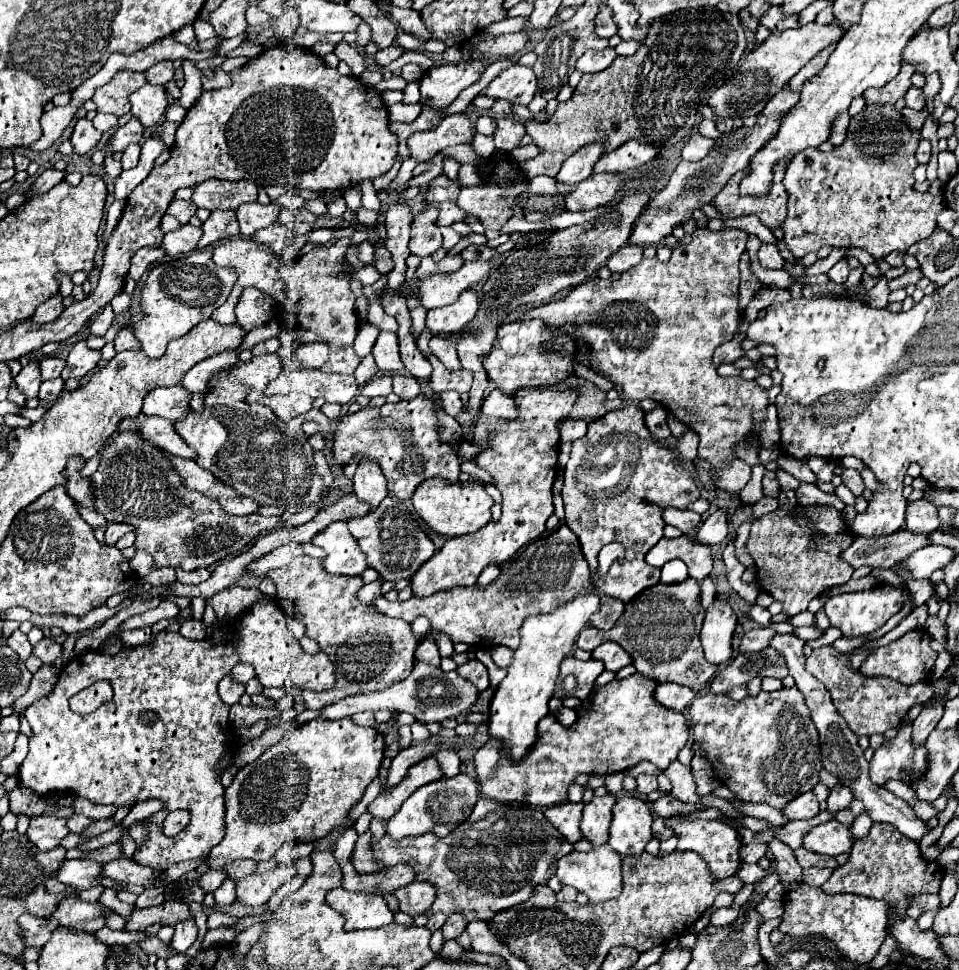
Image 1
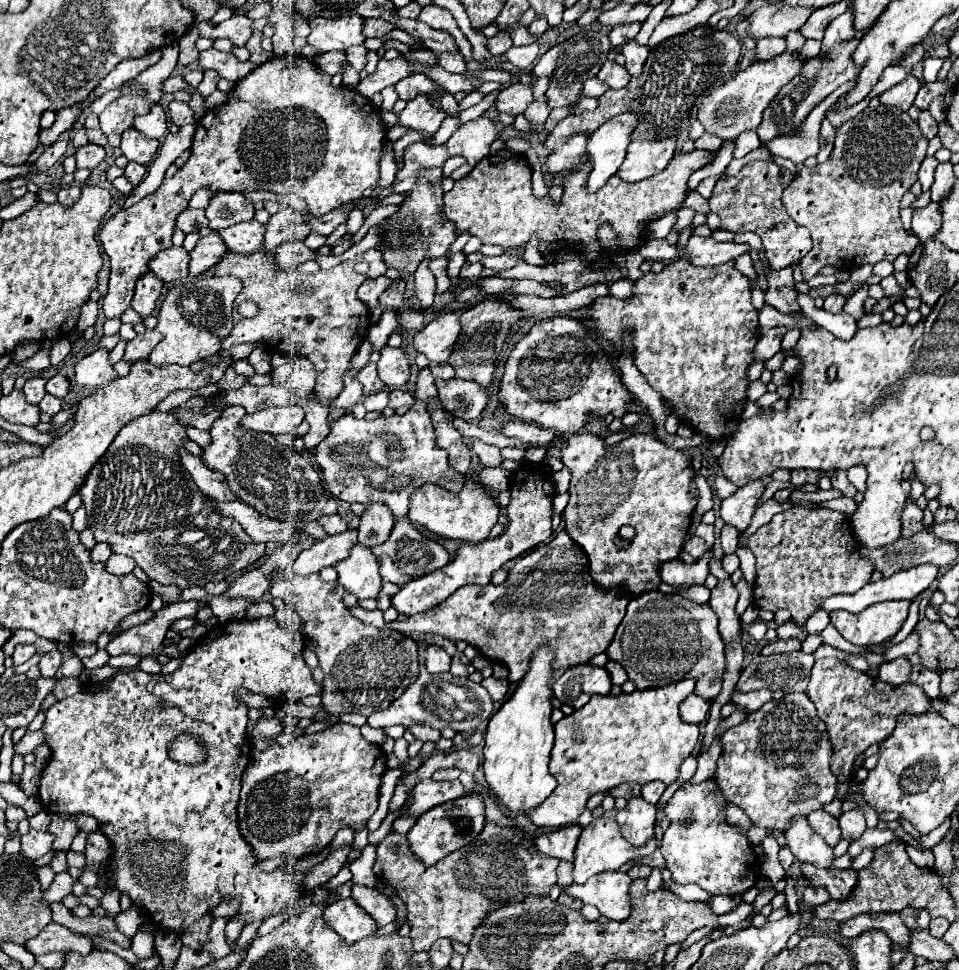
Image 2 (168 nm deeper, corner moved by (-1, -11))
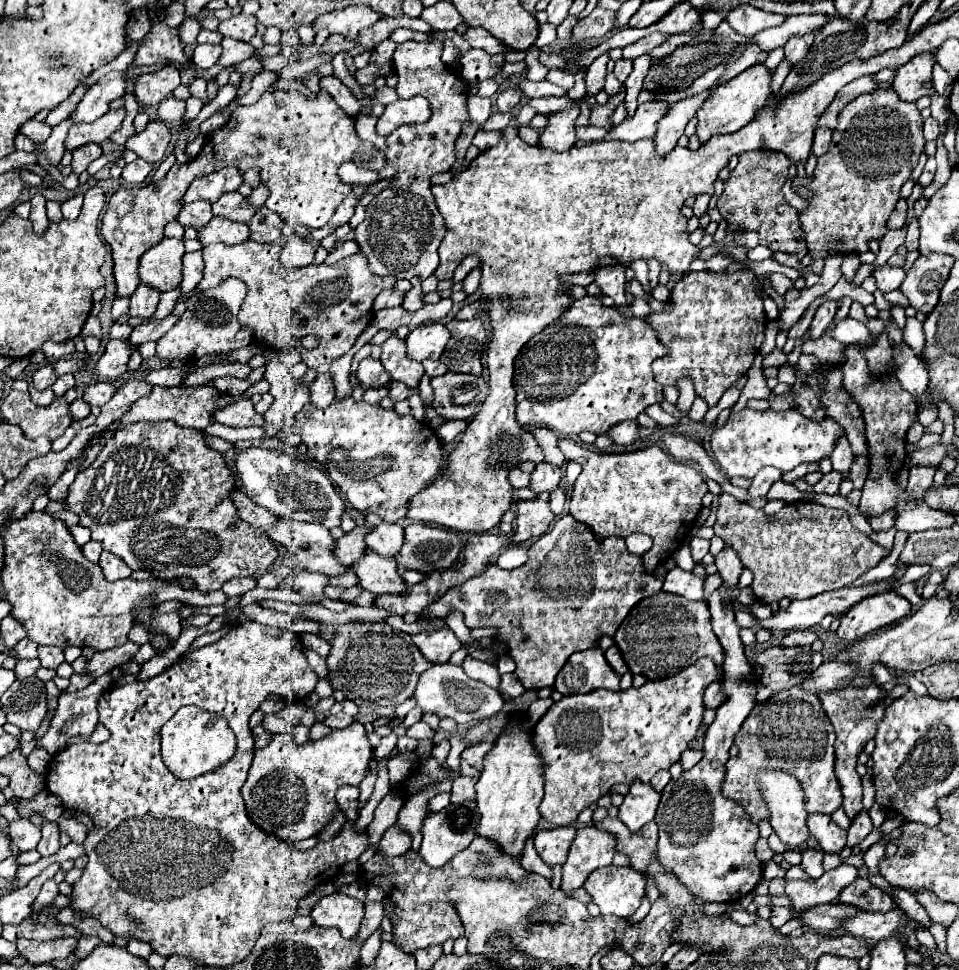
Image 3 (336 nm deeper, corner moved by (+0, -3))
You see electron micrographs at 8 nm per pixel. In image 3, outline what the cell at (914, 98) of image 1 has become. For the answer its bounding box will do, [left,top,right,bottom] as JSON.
[924,117,940,141]

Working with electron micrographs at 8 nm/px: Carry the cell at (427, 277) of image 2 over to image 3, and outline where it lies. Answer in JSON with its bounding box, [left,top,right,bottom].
[402,277,426,313]

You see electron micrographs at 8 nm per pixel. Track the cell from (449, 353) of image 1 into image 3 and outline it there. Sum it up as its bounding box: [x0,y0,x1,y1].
[422,359,448,377]

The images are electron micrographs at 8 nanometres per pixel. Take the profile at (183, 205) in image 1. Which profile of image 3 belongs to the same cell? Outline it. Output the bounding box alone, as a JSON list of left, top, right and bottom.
[178,201,212,227]

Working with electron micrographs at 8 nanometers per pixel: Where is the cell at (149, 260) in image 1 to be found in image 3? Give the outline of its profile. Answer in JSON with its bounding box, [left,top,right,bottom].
[130,283,160,317]

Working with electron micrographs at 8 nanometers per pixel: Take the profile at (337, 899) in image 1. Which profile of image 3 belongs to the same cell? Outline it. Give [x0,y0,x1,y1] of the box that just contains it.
[310,893,364,939]

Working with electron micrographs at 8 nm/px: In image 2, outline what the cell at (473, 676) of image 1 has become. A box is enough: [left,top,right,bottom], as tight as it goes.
[481,677,509,701]

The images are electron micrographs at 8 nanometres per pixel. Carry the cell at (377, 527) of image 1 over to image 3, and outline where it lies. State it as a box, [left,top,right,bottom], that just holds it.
[394,523,462,573]

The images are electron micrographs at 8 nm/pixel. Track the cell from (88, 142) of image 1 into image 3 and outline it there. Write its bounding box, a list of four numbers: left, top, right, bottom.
[72,143,102,175]

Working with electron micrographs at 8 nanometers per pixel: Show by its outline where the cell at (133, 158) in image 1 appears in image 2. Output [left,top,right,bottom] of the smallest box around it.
[125,163,147,187]

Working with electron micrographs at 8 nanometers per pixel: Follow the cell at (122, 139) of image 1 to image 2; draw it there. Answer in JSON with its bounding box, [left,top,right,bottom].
[121,129,159,165]

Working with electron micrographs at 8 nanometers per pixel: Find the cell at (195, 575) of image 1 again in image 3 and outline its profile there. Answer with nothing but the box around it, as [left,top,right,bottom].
[222,577,256,597]

